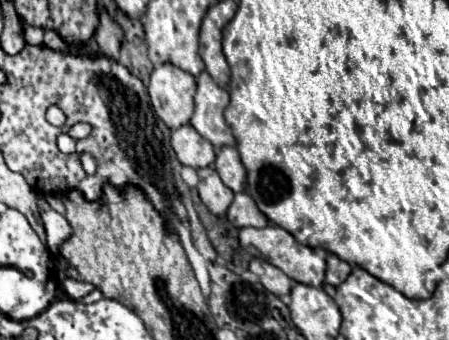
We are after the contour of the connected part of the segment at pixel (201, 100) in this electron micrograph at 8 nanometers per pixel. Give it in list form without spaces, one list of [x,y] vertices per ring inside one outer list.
[[[204,71],[196,77],[198,91],[194,95],[194,115],[190,125],[208,139],[216,149],[224,145],[236,145],[232,129],[224,121],[224,109],[230,103],[230,95],[226,89],[218,87],[212,77]]]

